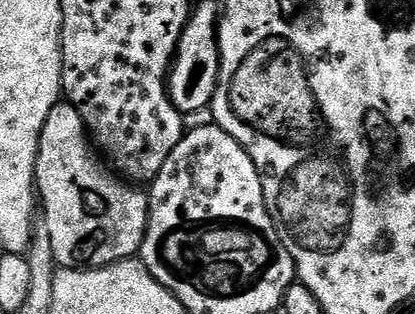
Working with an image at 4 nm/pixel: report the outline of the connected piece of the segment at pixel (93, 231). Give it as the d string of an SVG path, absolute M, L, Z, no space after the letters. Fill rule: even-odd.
M58 103L51 107L47 123L43 123L37 148L35 189L39 194L40 208L45 208L43 224L51 235L51 247L60 268L102 269L104 265L114 265L116 261L128 261L140 250L149 222L149 198L142 190L141 193L137 190L140 188L122 180L102 160L85 129L79 111L75 111L71 104Z

